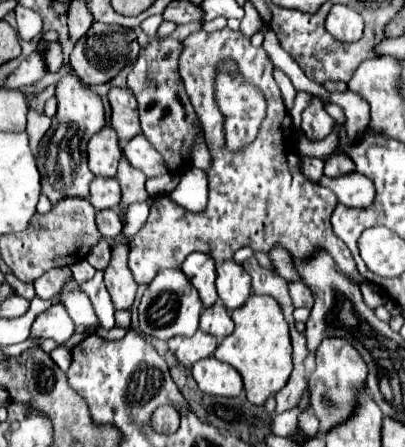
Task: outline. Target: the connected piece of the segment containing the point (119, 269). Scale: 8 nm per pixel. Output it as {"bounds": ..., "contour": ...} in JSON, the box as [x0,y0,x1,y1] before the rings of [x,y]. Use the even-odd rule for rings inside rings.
{"bounds":[104,236,138,310],"contour":[[[118,236],[112,246],[110,266],[104,270],[104,282],[116,310],[130,310],[130,306],[134,304],[136,288],[138,288],[138,284],[134,282],[128,270],[126,258],[128,258],[128,242]]]}

